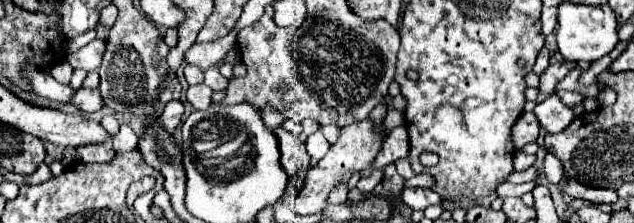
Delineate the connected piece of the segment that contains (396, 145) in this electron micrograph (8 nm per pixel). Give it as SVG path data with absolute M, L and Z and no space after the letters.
M396 127L396 131L390 131L388 139L384 139L384 147L380 149L380 155L376 155L372 169L382 169L400 157L408 157L408 149L410 143L406 127Z

